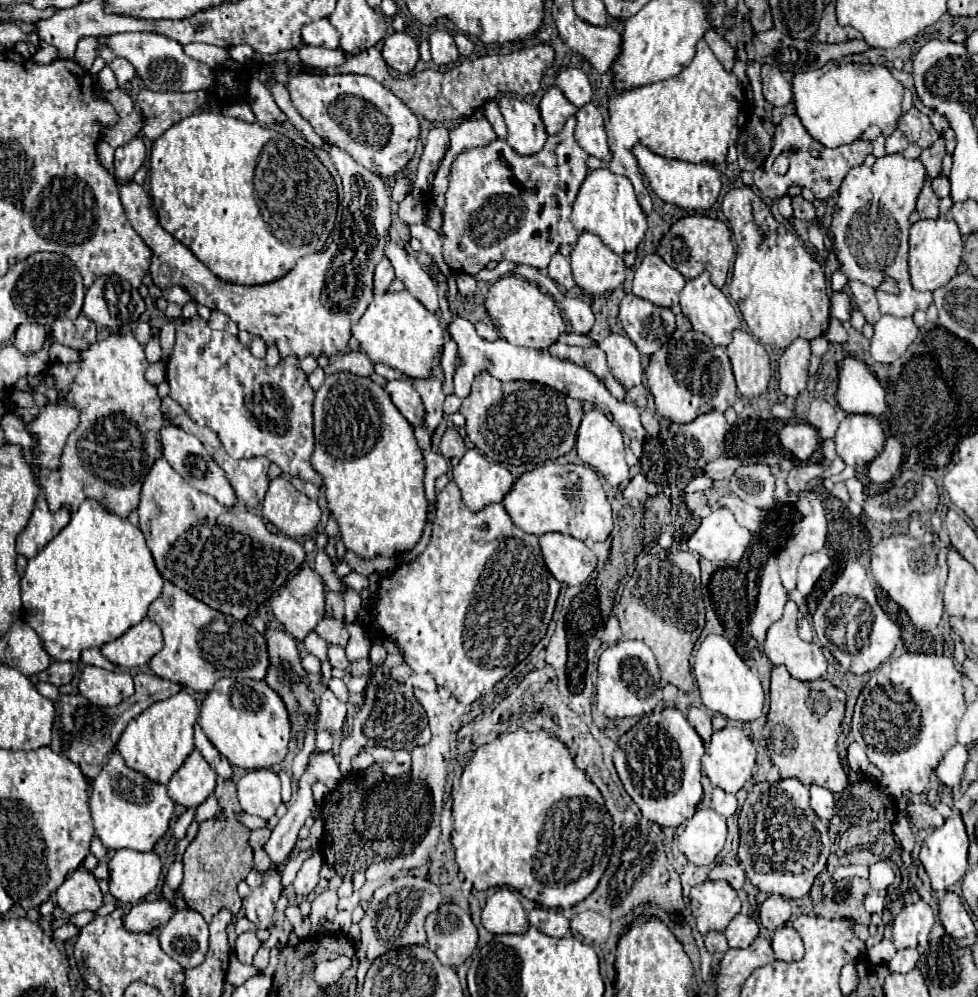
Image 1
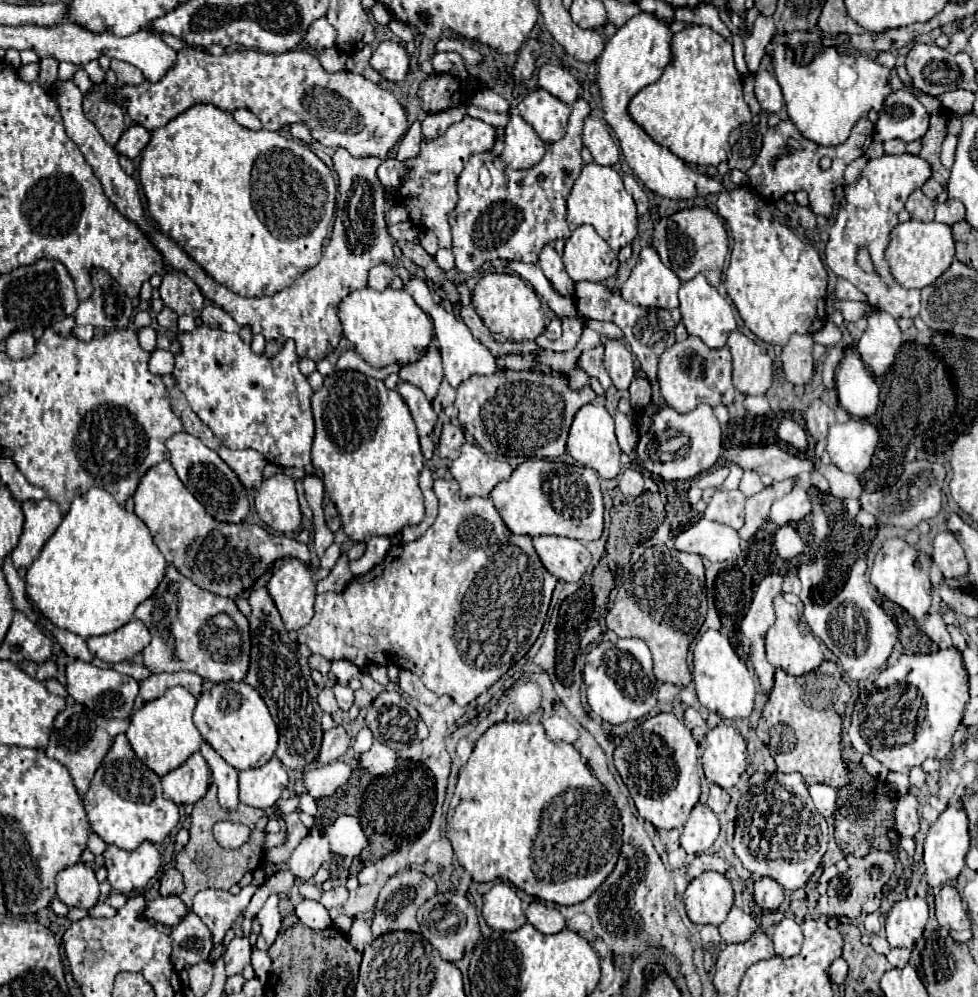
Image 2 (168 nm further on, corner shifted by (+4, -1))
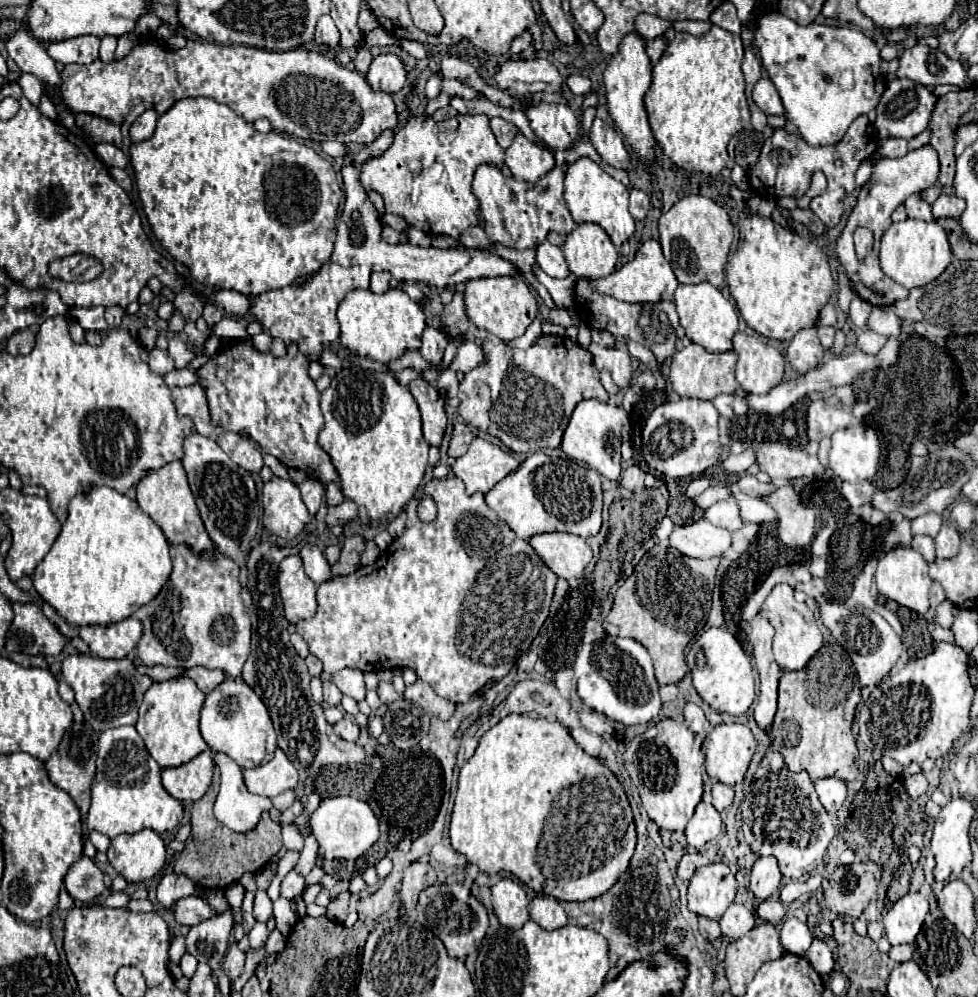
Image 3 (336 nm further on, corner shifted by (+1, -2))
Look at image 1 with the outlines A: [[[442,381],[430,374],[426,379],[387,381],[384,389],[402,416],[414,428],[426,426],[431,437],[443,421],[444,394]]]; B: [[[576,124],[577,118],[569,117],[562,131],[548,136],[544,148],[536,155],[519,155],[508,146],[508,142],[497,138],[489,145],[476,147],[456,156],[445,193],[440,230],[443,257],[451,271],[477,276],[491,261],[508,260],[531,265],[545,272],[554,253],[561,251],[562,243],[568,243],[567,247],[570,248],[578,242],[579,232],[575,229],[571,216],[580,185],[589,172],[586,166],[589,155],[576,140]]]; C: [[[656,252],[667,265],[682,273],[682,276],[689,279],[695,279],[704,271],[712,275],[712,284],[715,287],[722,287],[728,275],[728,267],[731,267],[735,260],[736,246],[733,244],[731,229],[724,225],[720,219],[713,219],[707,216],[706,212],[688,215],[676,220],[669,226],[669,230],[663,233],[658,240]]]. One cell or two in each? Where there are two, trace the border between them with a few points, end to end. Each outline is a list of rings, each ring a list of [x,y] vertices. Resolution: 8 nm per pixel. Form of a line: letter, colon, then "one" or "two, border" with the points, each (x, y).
A: two, border (409, 378), (413, 388), (423, 402), (424, 425)
B: one
C: one

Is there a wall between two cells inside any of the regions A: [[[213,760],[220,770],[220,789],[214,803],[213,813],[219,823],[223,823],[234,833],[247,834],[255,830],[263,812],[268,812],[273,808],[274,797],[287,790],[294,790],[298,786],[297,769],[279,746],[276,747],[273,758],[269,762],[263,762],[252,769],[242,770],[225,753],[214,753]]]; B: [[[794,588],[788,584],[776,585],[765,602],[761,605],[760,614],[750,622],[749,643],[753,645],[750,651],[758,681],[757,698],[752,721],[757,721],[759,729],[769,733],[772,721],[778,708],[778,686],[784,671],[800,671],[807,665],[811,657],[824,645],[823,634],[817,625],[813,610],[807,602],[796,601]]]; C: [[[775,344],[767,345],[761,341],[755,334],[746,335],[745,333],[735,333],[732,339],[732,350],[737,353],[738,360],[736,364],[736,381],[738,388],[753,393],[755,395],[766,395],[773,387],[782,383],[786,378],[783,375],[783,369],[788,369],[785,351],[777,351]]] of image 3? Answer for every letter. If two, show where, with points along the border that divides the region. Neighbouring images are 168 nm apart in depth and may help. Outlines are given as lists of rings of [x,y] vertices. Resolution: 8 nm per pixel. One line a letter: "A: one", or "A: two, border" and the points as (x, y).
A: two, border (243, 770), (244, 785), (251, 792), (269, 796), (272, 799)
B: two, border (760, 614), (768, 620), (774, 629), (771, 649), (774, 660), (784, 670)
C: one

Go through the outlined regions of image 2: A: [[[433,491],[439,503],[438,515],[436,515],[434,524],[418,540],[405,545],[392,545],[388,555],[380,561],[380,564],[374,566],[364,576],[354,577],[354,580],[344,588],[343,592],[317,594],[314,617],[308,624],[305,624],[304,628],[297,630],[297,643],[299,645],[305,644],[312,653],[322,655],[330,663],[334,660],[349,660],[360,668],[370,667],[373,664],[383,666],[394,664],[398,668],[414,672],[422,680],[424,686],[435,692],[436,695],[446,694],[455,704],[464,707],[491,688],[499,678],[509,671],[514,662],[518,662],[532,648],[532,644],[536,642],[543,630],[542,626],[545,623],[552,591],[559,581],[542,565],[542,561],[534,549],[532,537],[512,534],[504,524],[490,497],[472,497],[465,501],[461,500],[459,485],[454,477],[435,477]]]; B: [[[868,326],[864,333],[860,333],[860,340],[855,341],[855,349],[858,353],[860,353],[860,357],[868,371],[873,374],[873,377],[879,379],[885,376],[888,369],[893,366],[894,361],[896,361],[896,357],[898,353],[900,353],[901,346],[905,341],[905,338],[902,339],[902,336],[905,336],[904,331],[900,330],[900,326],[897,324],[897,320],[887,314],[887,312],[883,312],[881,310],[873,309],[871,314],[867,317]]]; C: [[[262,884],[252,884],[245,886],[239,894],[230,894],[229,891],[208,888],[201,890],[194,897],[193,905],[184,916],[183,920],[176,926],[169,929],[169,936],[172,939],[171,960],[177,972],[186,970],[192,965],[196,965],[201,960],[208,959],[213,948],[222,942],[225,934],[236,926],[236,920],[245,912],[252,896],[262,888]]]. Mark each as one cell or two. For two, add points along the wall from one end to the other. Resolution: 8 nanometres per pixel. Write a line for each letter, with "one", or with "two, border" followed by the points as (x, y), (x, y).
A: one
B: one
C: two, border (191, 908), (209, 930), (213, 947)

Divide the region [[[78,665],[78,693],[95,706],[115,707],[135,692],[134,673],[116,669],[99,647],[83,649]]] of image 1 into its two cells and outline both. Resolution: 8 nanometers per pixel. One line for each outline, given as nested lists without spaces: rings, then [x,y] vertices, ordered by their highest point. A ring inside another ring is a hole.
[[[89,647],[89,649],[83,649],[78,665],[80,665],[80,667],[92,665],[94,667],[107,669],[108,671],[116,669],[116,666],[108,661],[104,655],[102,655],[99,647]]]
[[[86,665],[80,667],[77,689],[89,703],[100,707],[115,707],[135,692],[134,673],[115,669],[108,671]]]

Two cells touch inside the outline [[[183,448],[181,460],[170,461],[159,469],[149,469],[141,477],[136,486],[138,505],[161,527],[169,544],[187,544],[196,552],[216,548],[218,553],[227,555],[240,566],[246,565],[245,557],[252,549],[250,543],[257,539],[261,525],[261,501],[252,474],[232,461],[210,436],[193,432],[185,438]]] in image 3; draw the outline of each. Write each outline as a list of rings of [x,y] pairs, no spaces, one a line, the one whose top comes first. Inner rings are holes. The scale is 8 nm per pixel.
[[[193,432],[185,438],[183,448],[184,456],[180,461],[185,468],[207,536],[215,544],[218,553],[227,555],[240,566],[246,565],[245,557],[252,549],[250,543],[257,539],[258,527],[261,525],[261,501],[252,474],[232,461],[210,436]]]
[[[170,461],[159,469],[149,469],[137,483],[136,489],[138,505],[161,527],[169,544],[187,544],[196,552],[215,548],[215,544],[207,536],[182,461]]]

